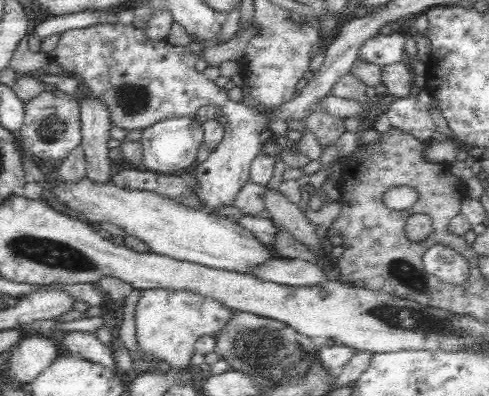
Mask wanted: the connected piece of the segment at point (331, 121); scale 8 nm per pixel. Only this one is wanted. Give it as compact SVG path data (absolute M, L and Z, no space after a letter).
M318 104L312 109L309 117L306 117L304 123L306 130L318 140L322 150L334 147L336 141L346 133L343 120L321 111Z

